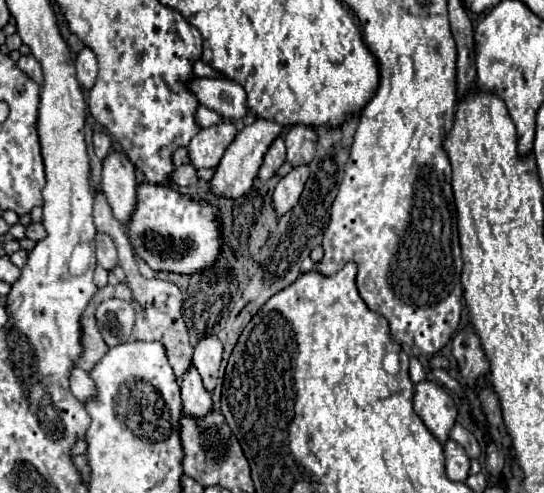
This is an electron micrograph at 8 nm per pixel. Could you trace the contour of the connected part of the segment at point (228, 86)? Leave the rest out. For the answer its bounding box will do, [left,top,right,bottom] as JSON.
[190,78,246,120]

